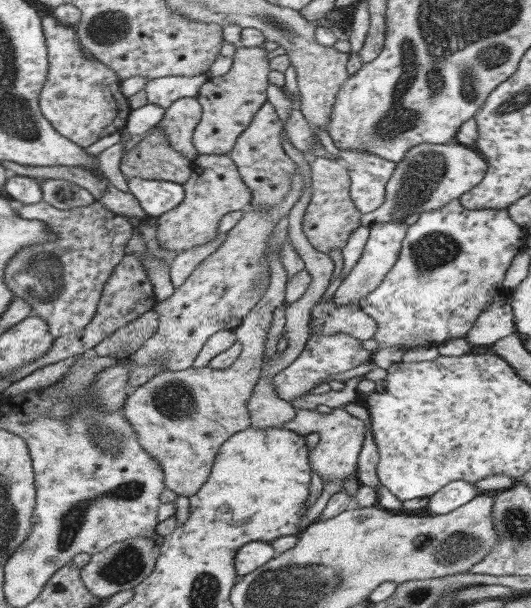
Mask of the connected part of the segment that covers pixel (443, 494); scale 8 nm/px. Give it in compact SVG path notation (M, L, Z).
M454 480L430 495L425 508L428 514L442 515L460 507L479 493L474 484L464 480Z

